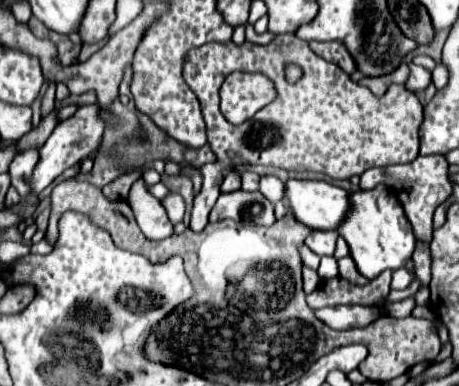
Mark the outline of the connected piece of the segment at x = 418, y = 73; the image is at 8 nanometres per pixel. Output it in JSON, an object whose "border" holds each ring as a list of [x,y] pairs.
{"border":[[[408,64],[410,66],[410,76],[408,76],[408,80],[406,80],[406,88],[410,90],[410,92],[420,92],[420,90],[426,90],[428,88],[428,84],[432,82],[432,74],[426,70],[426,68],[422,68],[422,66],[416,66],[416,64]]]}

